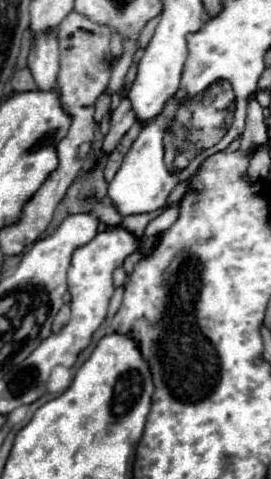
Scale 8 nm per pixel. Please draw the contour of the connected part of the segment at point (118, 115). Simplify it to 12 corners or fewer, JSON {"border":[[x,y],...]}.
{"border":[[122,99],[110,117],[102,153],[110,155],[134,123],[132,105]]}

